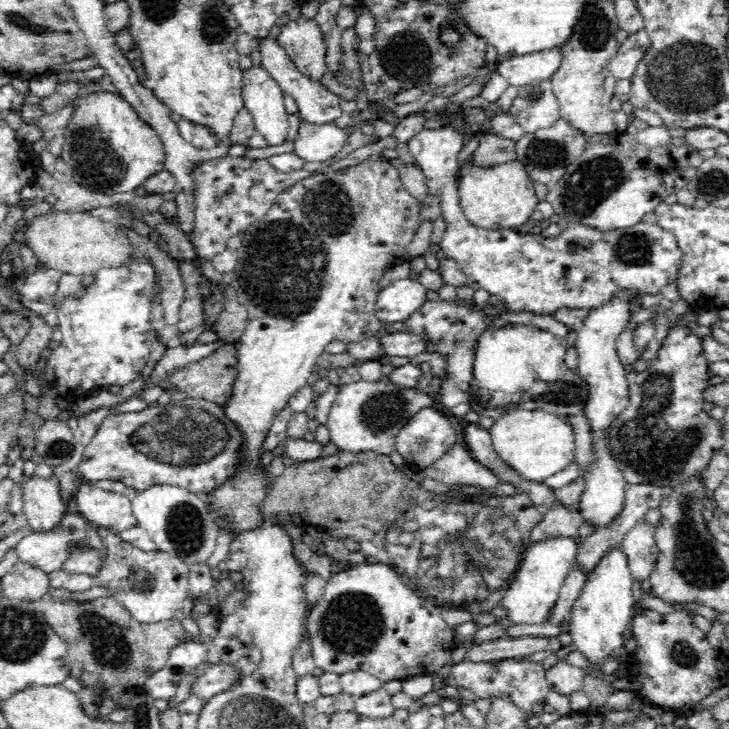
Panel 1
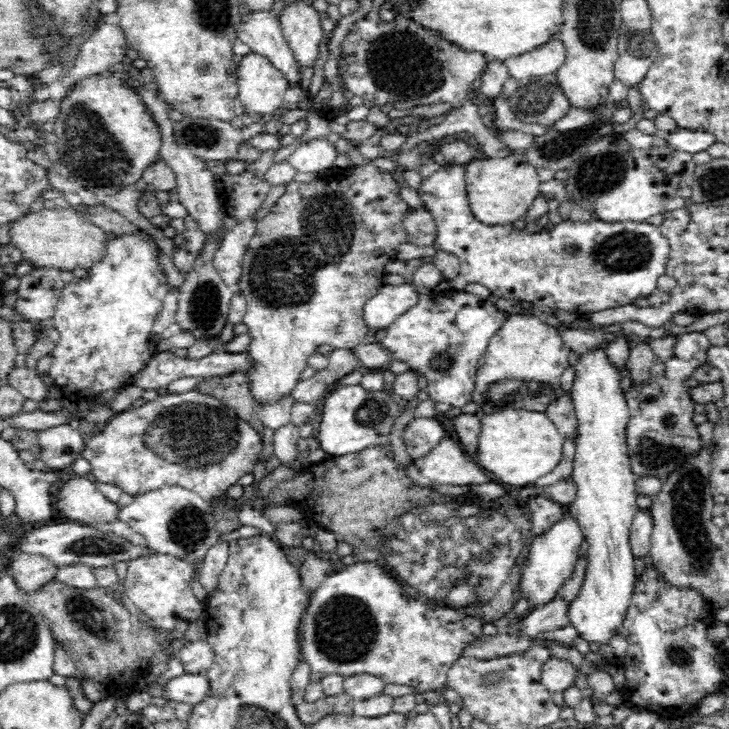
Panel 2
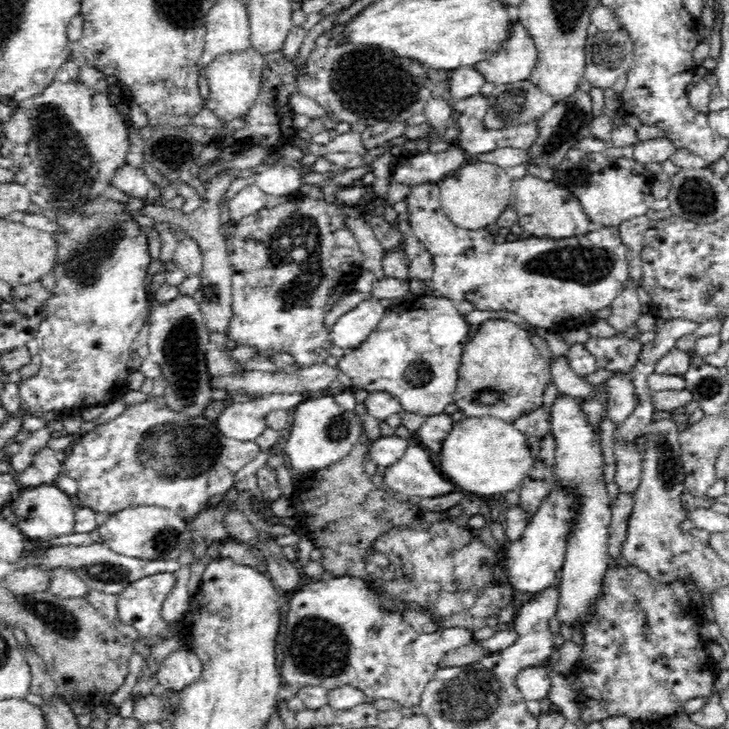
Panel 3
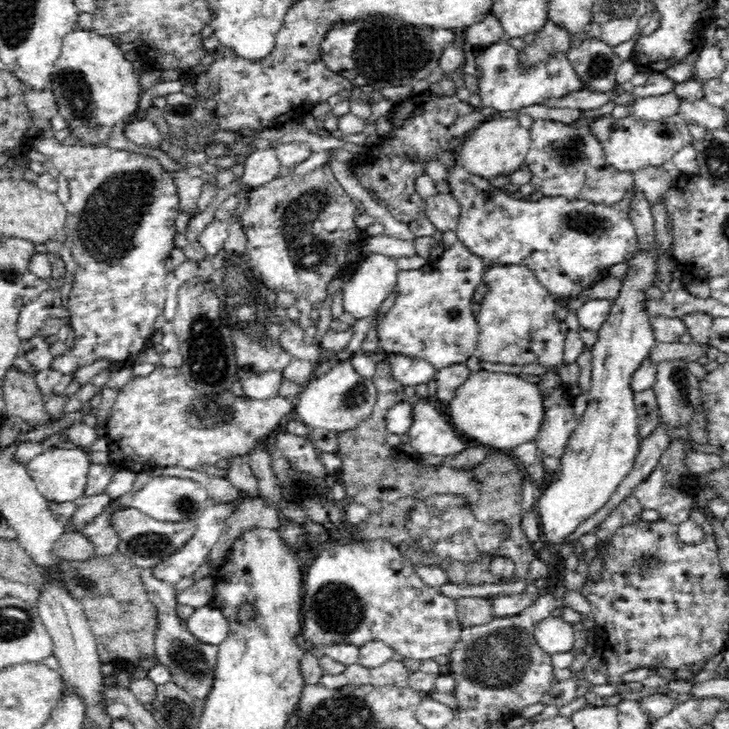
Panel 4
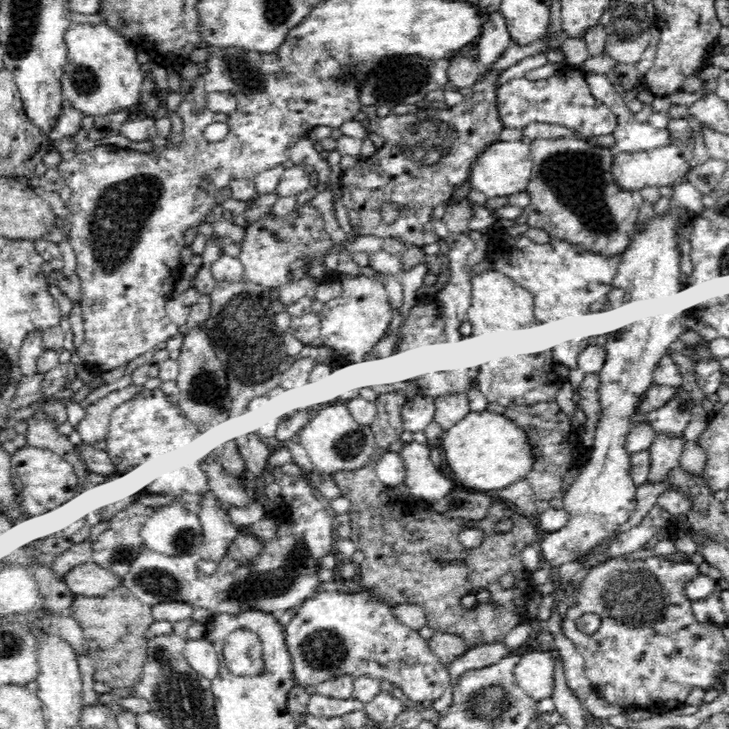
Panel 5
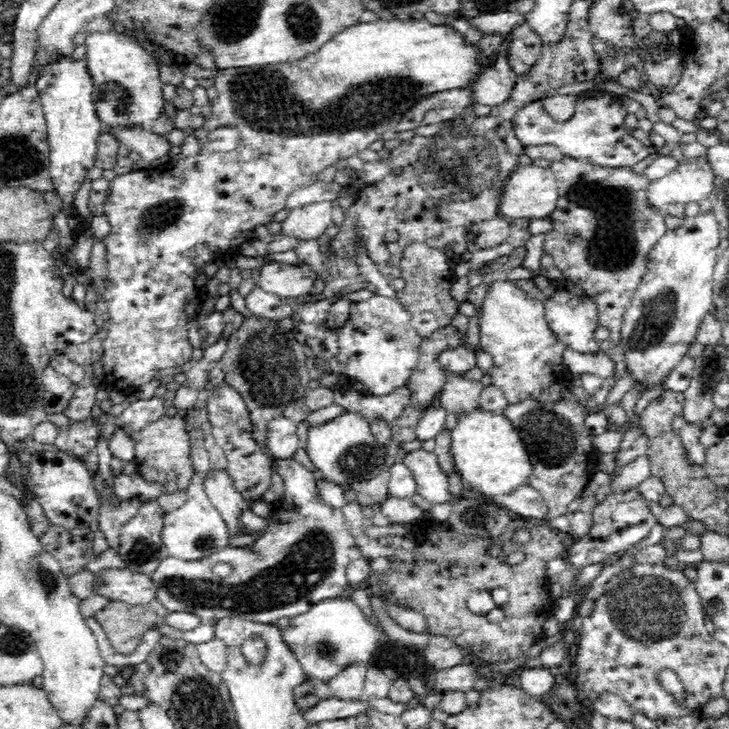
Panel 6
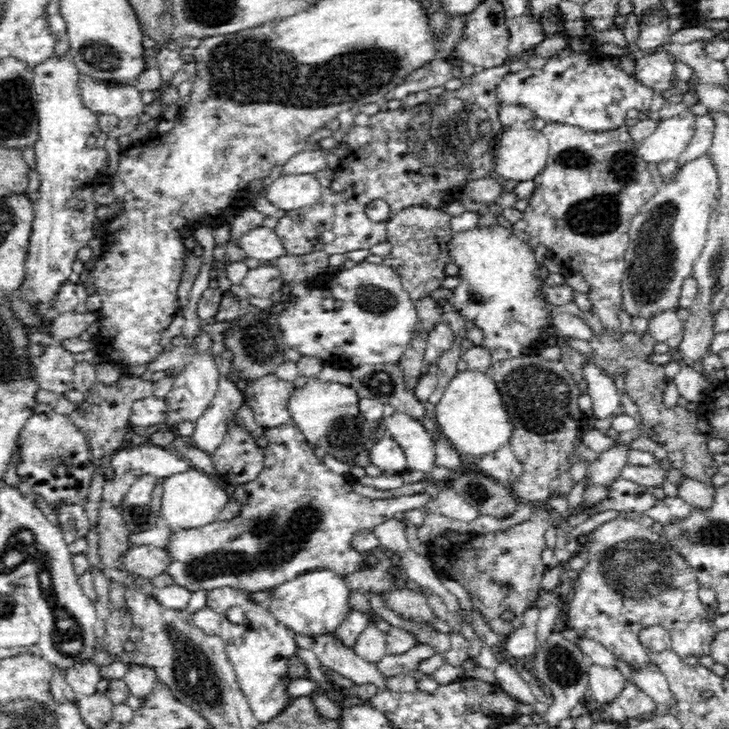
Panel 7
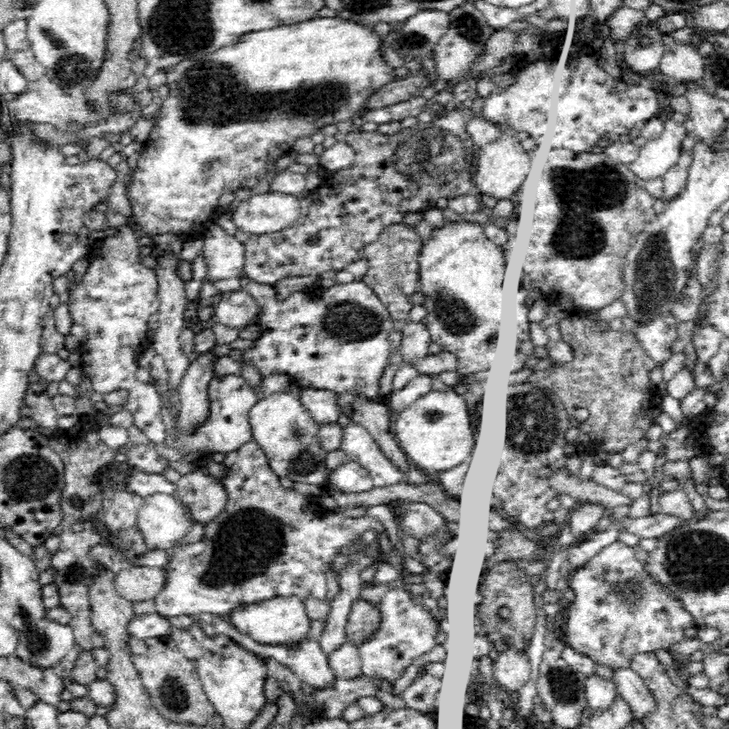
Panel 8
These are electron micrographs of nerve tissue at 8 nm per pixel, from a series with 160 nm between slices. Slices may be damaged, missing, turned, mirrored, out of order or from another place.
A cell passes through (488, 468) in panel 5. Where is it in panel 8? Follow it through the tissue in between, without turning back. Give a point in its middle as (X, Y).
(436, 433)

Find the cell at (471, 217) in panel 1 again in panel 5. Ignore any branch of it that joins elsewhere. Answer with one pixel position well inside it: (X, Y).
(505, 169)

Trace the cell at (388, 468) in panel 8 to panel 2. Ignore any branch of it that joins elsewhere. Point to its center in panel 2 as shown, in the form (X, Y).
(447, 464)

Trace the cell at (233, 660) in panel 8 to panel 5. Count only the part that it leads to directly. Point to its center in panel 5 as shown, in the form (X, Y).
(253, 726)

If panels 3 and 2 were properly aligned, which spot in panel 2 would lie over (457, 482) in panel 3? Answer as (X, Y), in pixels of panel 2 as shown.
(479, 472)

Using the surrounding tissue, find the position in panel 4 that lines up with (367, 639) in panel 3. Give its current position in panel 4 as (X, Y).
(395, 598)

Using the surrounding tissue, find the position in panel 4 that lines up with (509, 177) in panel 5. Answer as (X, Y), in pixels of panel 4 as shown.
(505, 154)

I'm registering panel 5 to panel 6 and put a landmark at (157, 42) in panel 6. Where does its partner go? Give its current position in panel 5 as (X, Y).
(128, 17)

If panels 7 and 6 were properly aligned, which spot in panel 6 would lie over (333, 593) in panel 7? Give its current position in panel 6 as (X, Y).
(338, 628)

